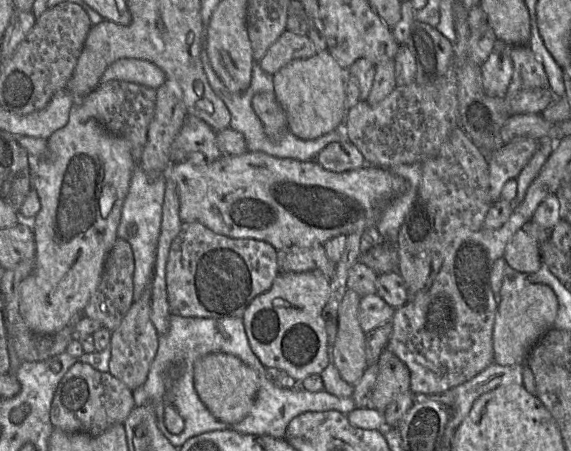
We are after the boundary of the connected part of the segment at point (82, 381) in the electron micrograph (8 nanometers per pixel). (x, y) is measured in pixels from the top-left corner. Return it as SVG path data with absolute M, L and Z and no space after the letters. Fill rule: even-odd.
M77 362L60 380L50 409L54 428L70 433L99 435L112 425L122 423L135 407L133 391L109 372L100 372L91 365Z

